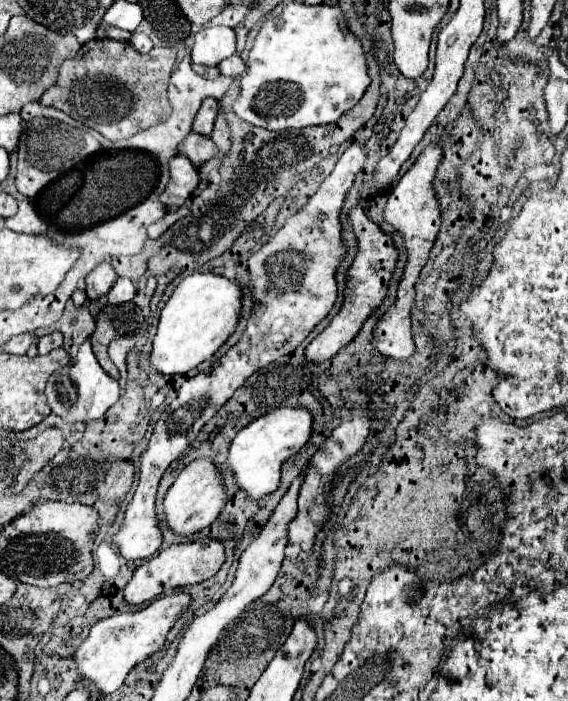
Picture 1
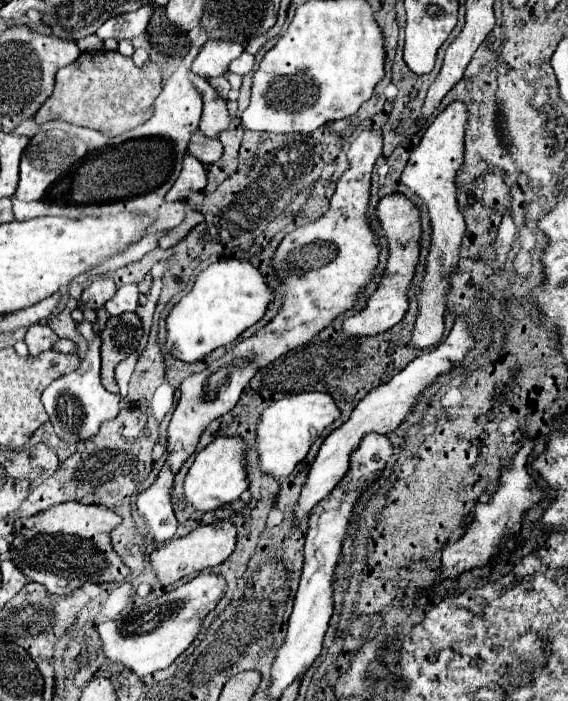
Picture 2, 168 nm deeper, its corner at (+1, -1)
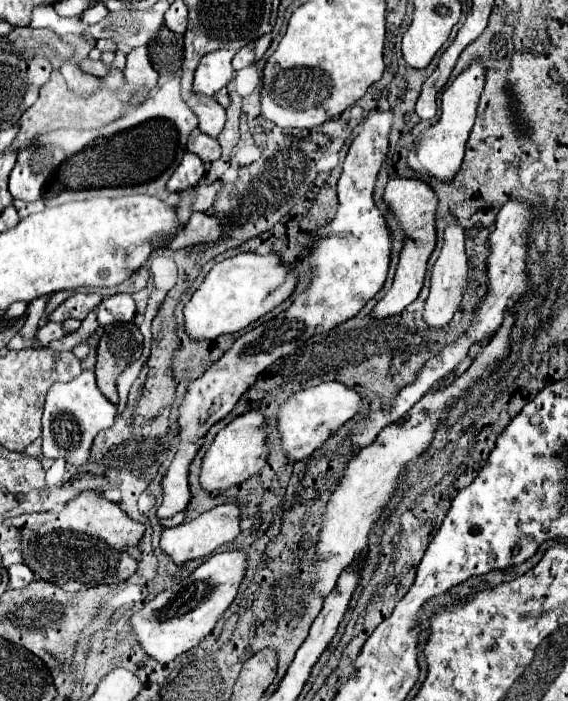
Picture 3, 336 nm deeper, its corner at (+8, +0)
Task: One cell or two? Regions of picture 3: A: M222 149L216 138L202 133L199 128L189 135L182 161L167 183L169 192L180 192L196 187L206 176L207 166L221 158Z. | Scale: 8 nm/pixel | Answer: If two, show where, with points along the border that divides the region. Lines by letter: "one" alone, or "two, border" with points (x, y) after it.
A: two, border (186, 151), (194, 152), (207, 165)

